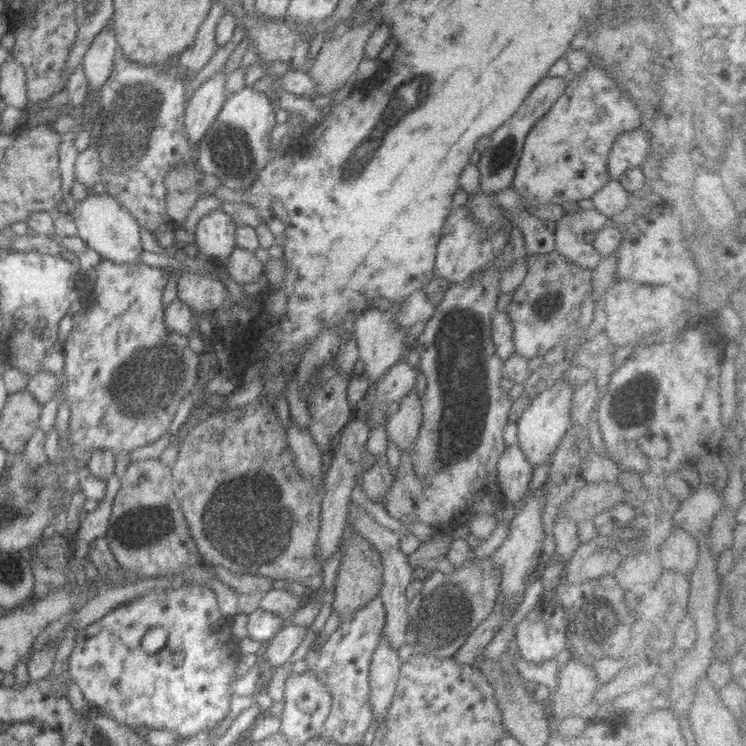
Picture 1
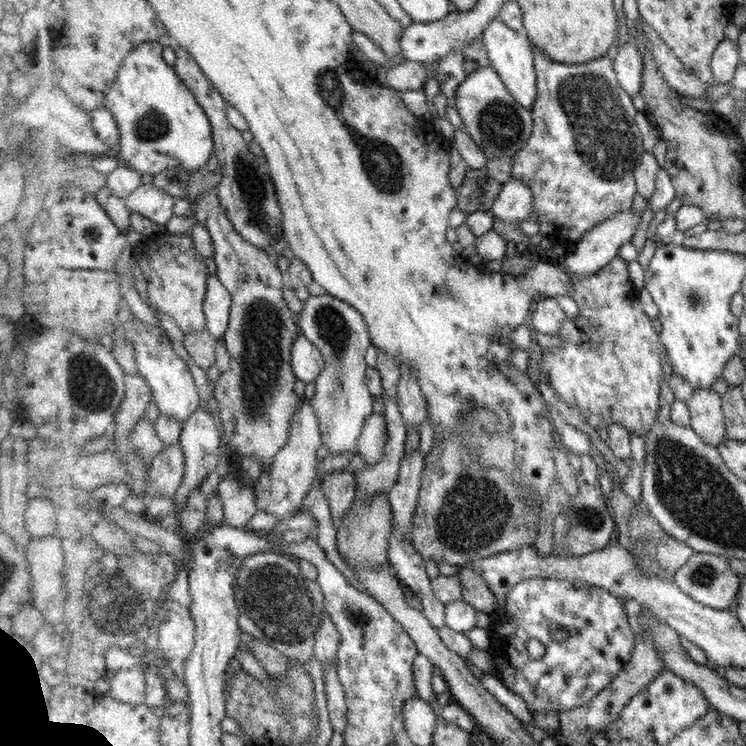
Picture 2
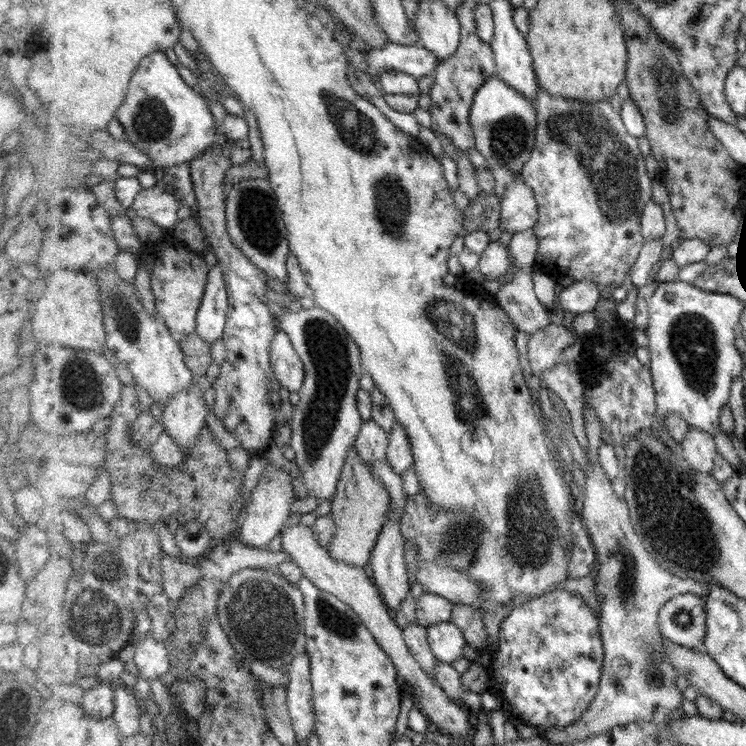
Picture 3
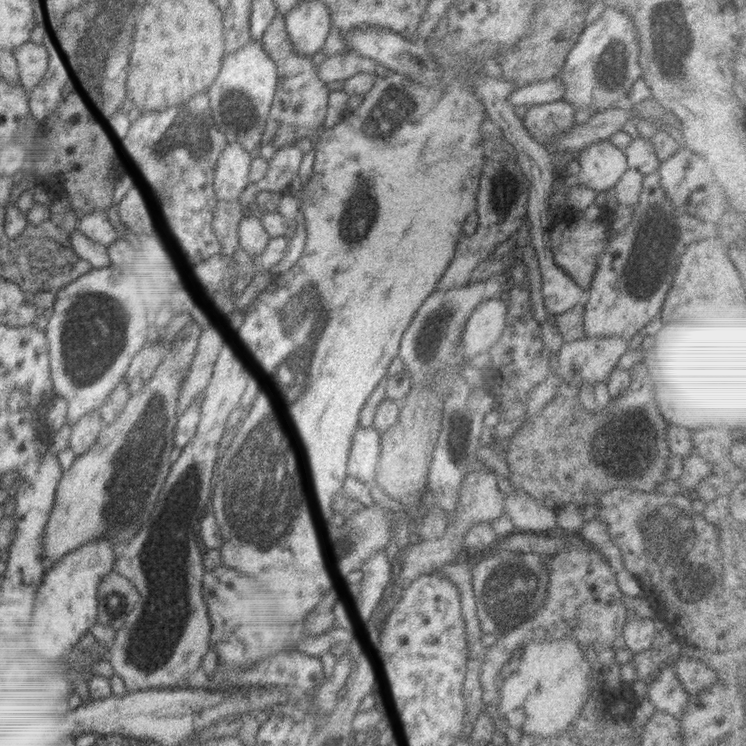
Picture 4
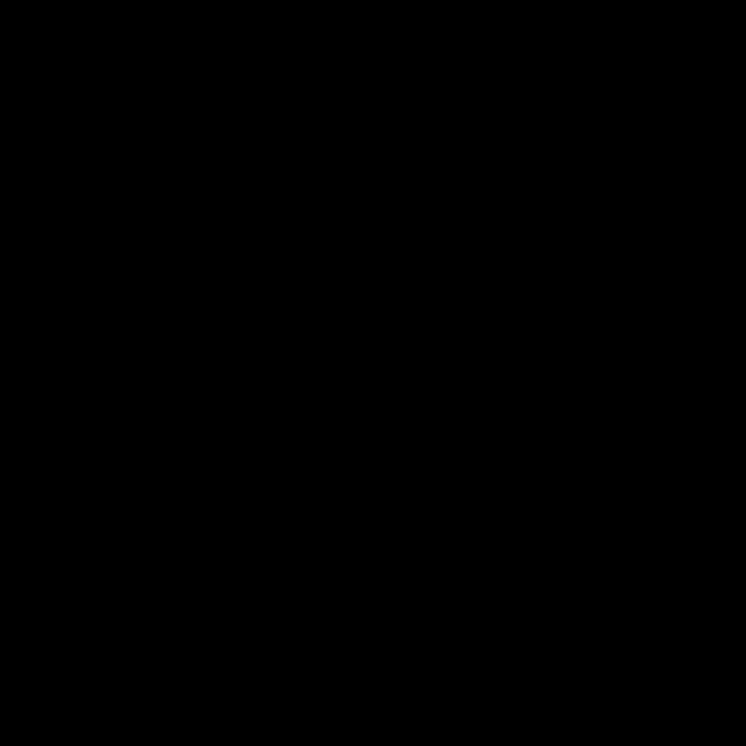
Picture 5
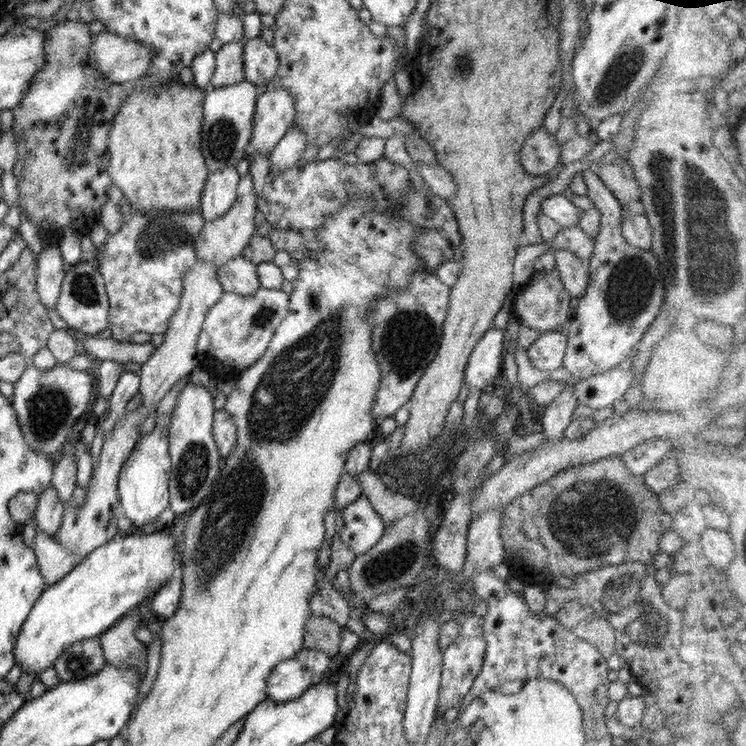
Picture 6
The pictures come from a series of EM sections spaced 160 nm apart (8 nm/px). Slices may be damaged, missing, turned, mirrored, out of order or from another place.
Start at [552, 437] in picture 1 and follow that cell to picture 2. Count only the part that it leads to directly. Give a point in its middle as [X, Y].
[173, 391]

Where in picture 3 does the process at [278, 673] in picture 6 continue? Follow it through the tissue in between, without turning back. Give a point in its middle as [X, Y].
[446, 643]

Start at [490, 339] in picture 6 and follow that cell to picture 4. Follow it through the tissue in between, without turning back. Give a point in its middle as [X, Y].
[483, 328]

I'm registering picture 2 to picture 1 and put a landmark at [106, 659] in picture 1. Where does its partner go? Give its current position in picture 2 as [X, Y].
[610, 655]

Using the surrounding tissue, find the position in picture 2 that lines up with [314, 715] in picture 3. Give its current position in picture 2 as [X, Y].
[338, 698]

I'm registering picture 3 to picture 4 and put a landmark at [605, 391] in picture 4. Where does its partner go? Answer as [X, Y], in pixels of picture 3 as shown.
[165, 425]

